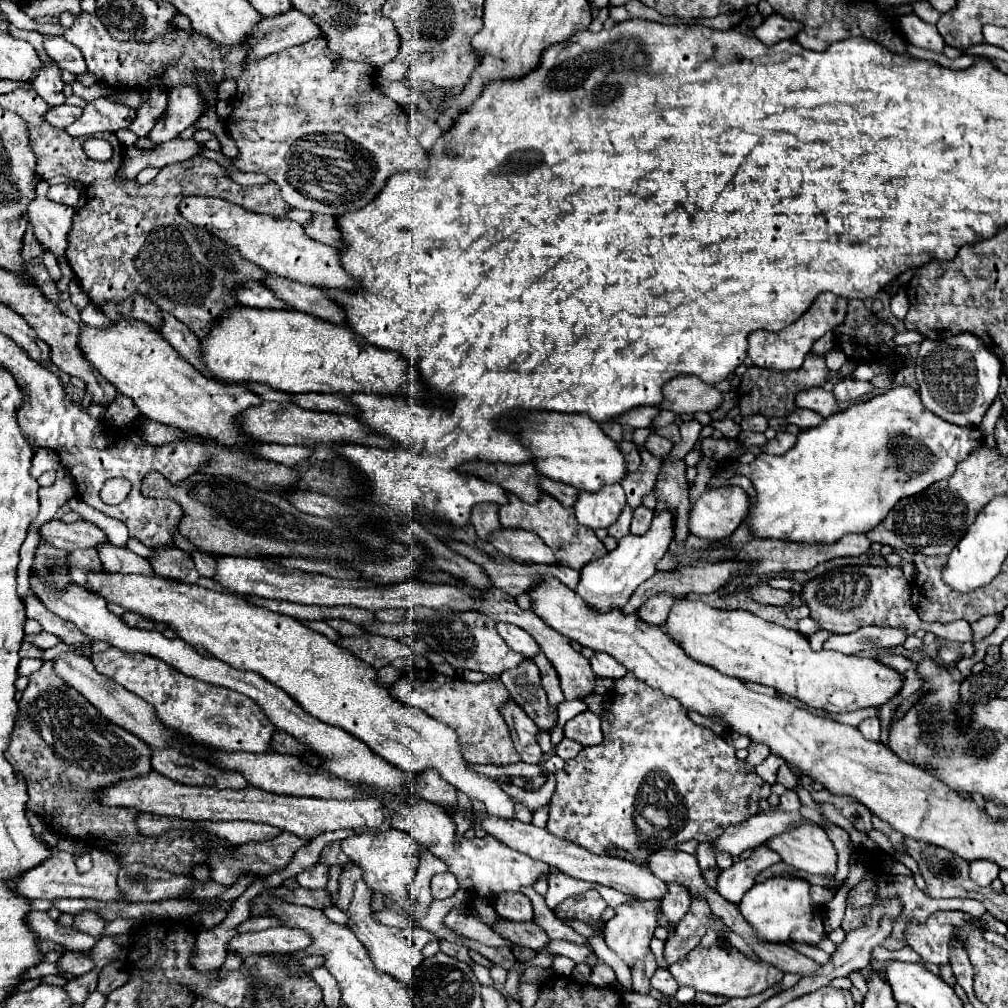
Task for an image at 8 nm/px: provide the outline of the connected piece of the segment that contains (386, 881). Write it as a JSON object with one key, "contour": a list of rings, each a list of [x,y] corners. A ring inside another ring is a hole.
{"contour":[[[387,829],[379,833],[361,833],[361,835],[351,835],[341,841],[341,849],[345,855],[349,855],[351,861],[361,865],[363,869],[363,879],[373,891],[381,891],[389,895],[391,901],[395,901],[393,911],[395,913],[409,913],[409,885],[413,883],[413,877],[419,867],[419,845],[415,843],[409,833],[401,829]]]}

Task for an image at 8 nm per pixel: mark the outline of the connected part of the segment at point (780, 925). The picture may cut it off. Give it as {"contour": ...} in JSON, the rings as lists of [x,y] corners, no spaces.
{"contour":[[[771,877],[765,883],[757,883],[753,885],[745,897],[739,903],[739,909],[745,917],[745,921],[755,929],[755,939],[759,943],[779,943],[779,945],[787,945],[791,943],[801,943],[801,945],[809,945],[809,947],[817,947],[817,943],[823,939],[825,927],[823,927],[823,911],[811,901],[809,897],[809,883],[803,879],[787,879],[787,877]]]}

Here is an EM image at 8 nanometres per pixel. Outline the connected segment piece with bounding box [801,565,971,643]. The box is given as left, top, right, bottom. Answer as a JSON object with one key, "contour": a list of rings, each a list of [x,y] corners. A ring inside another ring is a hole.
{"contour":[[[849,565],[837,567],[811,579],[801,597],[811,609],[811,617],[821,623],[821,629],[835,633],[853,633],[865,625],[889,625],[905,627],[909,635],[917,629],[935,633],[941,639],[965,643],[971,637],[971,627],[967,621],[955,623],[925,623],[911,605],[911,583],[905,579],[901,567],[871,567],[871,565]]]}

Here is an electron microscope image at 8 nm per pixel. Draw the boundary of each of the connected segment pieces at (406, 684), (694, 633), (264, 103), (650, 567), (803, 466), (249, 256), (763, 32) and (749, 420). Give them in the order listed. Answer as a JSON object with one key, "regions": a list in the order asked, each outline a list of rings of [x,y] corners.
{"regions":[[[[417,671],[399,679],[391,685],[391,693],[395,699],[425,711],[433,719],[449,725],[459,733],[459,741],[463,745],[463,757],[469,763],[491,763],[497,767],[519,763],[521,755],[515,751],[509,725],[501,717],[501,707],[511,701],[507,687],[499,681],[483,681],[483,683],[469,683],[463,677],[447,677],[433,671]]],[[[677,597],[673,601],[673,607],[669,611],[669,617],[665,621],[667,635],[695,661],[709,665],[723,675],[737,677],[741,681],[753,681],[773,687],[777,693],[785,693],[789,697],[795,697],[803,701],[809,707],[833,711],[833,713],[845,713],[855,711],[863,707],[881,707],[893,693],[901,687],[901,677],[893,673],[893,669],[881,665],[879,661],[871,657],[859,657],[859,655],[843,655],[839,651],[813,651],[807,637],[803,637],[797,631],[785,629],[781,625],[763,621],[761,617],[749,613],[749,611],[725,611],[725,609],[713,609],[703,601],[691,601],[685,597]]],[[[325,37],[309,39],[303,45],[283,49],[281,53],[273,53],[273,55],[253,63],[247,69],[247,73],[239,77],[236,93],[231,100],[233,112],[230,118],[231,123],[227,123],[227,130],[231,139],[235,141],[237,149],[239,149],[239,155],[235,159],[231,159],[233,169],[235,171],[245,171],[245,173],[263,173],[281,187],[281,197],[287,205],[293,205],[297,209],[305,209],[305,211],[311,211],[311,213],[327,213],[327,215],[333,215],[333,217],[339,217],[341,213],[365,207],[381,191],[387,177],[391,177],[395,171],[401,171],[401,169],[413,171],[413,173],[425,171],[427,169],[427,153],[419,145],[419,141],[409,133],[409,113],[405,113],[395,101],[391,101],[389,97],[381,95],[375,89],[375,77],[377,77],[377,67],[375,65],[337,57],[337,53],[329,51]]],[[[669,513],[655,515],[649,533],[641,537],[637,535],[623,537],[617,543],[615,551],[609,551],[605,557],[601,557],[601,561],[591,561],[589,565],[585,565],[585,569],[581,569],[579,595],[597,613],[607,613],[615,607],[621,609],[635,593],[635,589],[655,575],[657,563],[667,553],[671,539],[673,539],[673,519],[669,517]]],[[[897,387],[869,401],[851,405],[847,411],[835,413],[823,419],[821,425],[799,433],[795,447],[785,455],[759,455],[753,463],[743,465],[729,461],[737,467],[737,475],[745,475],[755,491],[757,499],[749,507],[743,523],[757,539],[779,539],[811,545],[833,545],[843,535],[867,533],[879,525],[891,507],[909,495],[917,495],[935,481],[947,479],[955,473],[959,461],[967,459],[983,443],[983,435],[977,427],[953,425],[939,419],[925,409],[917,391],[909,387]]],[[[199,195],[183,197],[179,203],[179,213],[195,227],[201,227],[211,235],[219,237],[227,245],[235,247],[241,253],[241,257],[245,257],[247,261],[259,265],[269,273],[321,287],[351,289],[355,285],[355,281],[343,271],[337,251],[331,245],[323,245],[307,237],[303,227],[291,219],[247,211],[241,205],[235,205],[219,197],[199,197]]],[[[773,13],[753,31],[753,35],[765,45],[773,45],[783,39],[793,39],[799,29],[801,29],[799,21],[791,21],[791,19],[781,17],[779,13]]],[[[763,415],[743,417],[741,429],[743,429],[743,431],[765,431],[765,429],[767,429],[767,419],[765,419]]]]}

